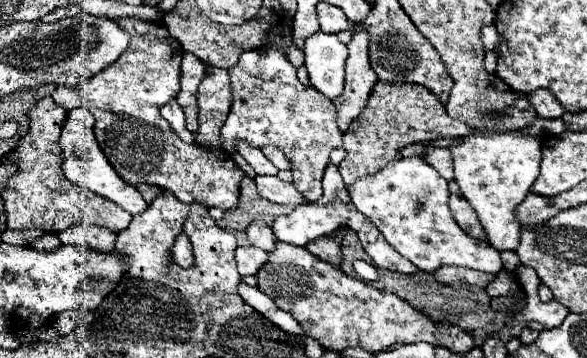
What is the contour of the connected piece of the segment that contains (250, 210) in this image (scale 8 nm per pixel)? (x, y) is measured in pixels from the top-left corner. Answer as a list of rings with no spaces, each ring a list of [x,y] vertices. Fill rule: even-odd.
[[[243,177],[239,189],[241,191],[239,191],[237,207],[231,211],[225,211],[223,219],[217,221],[217,225],[223,229],[245,231],[251,225],[251,221],[255,221],[255,219],[263,219],[267,225],[271,225],[275,221],[275,217],[289,215],[295,209],[294,206],[271,203],[271,201],[263,199],[257,193],[255,181],[251,177]]]

